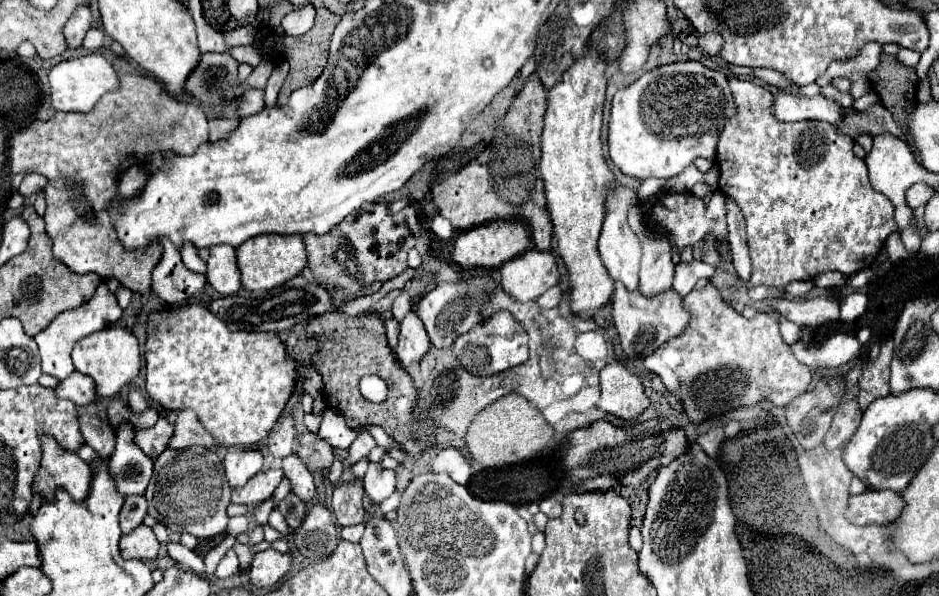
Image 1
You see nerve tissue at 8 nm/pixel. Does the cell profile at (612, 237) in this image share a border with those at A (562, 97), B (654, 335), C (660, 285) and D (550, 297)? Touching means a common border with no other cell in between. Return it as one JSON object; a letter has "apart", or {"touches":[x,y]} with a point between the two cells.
{"A":{"touches":[600,233]},"B":{"touches":[625,286]},"C":{"touches":[639,241]},"D":"apart"}

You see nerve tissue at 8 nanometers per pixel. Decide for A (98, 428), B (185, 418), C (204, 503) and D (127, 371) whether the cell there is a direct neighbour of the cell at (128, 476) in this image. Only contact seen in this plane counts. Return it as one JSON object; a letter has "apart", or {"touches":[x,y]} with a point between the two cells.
{"A":{"touches":[114,446]},"B":"apart","C":{"touches":[150,477]},"D":"apart"}

